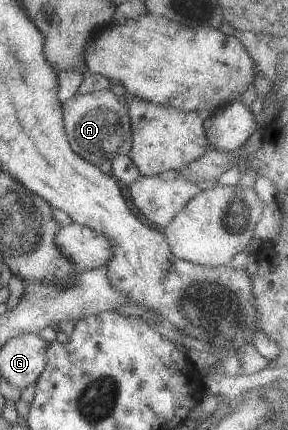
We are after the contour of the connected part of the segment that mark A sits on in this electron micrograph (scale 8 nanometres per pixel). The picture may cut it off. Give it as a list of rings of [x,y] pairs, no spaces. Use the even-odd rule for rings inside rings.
[[[111,89],[71,96],[62,104],[64,128],[73,151],[94,162],[103,173],[112,174],[112,162],[119,155],[128,155],[132,149],[132,124],[128,107]]]

